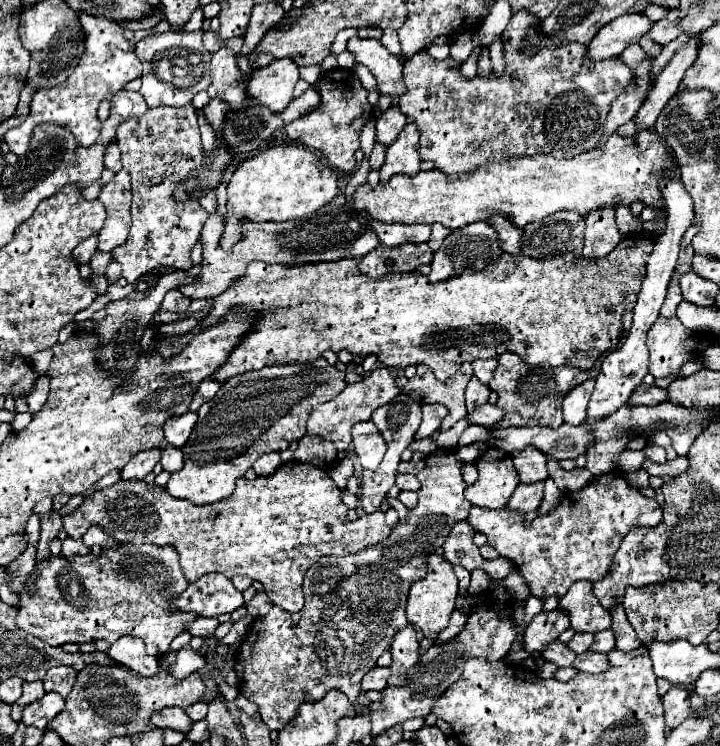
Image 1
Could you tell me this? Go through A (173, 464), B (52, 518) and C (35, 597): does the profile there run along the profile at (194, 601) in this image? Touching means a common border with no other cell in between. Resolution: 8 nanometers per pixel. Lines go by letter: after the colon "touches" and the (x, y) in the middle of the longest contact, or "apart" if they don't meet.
A: apart
B: apart
C: touches (180, 610)

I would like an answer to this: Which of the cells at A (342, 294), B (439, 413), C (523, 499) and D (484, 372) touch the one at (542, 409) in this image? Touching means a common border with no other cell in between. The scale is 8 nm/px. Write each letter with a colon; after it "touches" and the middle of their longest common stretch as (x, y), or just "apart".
A: touches (543, 363)
B: apart
C: apart
D: touches (493, 371)

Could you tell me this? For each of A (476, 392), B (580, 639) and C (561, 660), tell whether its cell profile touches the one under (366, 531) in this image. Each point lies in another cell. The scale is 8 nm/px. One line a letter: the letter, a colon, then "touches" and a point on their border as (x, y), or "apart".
A: apart
B: apart
C: apart

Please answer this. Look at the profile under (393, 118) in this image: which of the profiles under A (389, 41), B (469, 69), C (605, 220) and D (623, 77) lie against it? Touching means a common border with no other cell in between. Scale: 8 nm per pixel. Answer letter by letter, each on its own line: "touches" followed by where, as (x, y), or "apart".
A: apart
B: apart
C: apart
D: touches (401, 111)

